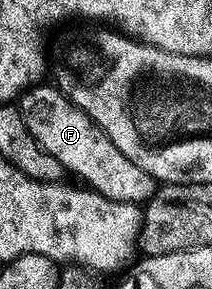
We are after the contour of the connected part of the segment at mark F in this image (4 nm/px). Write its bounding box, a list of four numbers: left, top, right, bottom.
[18,85,158,204]

